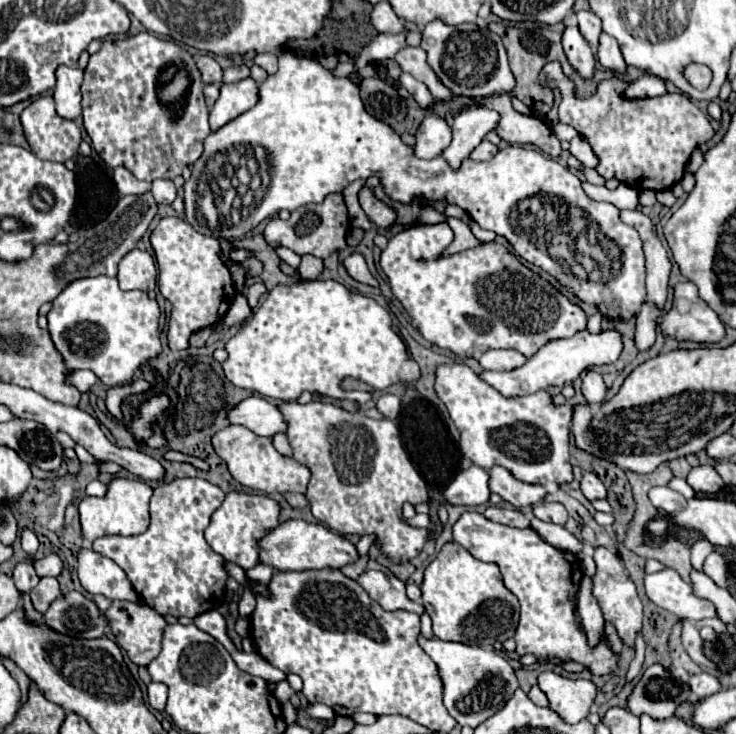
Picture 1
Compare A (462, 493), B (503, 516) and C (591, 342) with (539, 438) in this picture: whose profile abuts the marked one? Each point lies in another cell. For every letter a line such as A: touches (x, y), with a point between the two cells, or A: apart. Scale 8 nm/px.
A: touches (480, 466)
B: apart
C: touches (506, 395)

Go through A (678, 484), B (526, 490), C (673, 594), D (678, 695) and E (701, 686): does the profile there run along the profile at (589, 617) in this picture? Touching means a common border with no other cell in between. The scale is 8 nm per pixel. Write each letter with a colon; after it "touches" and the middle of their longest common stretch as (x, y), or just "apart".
A: apart
B: apart
C: apart
D: apart
E: apart

